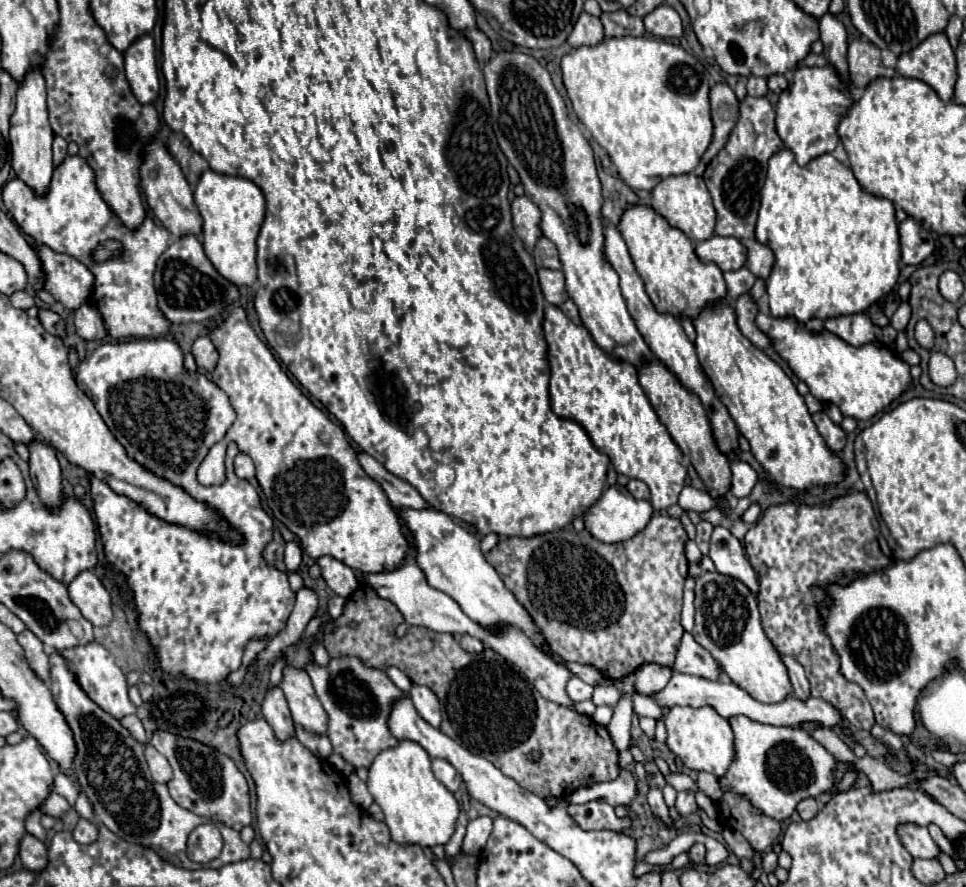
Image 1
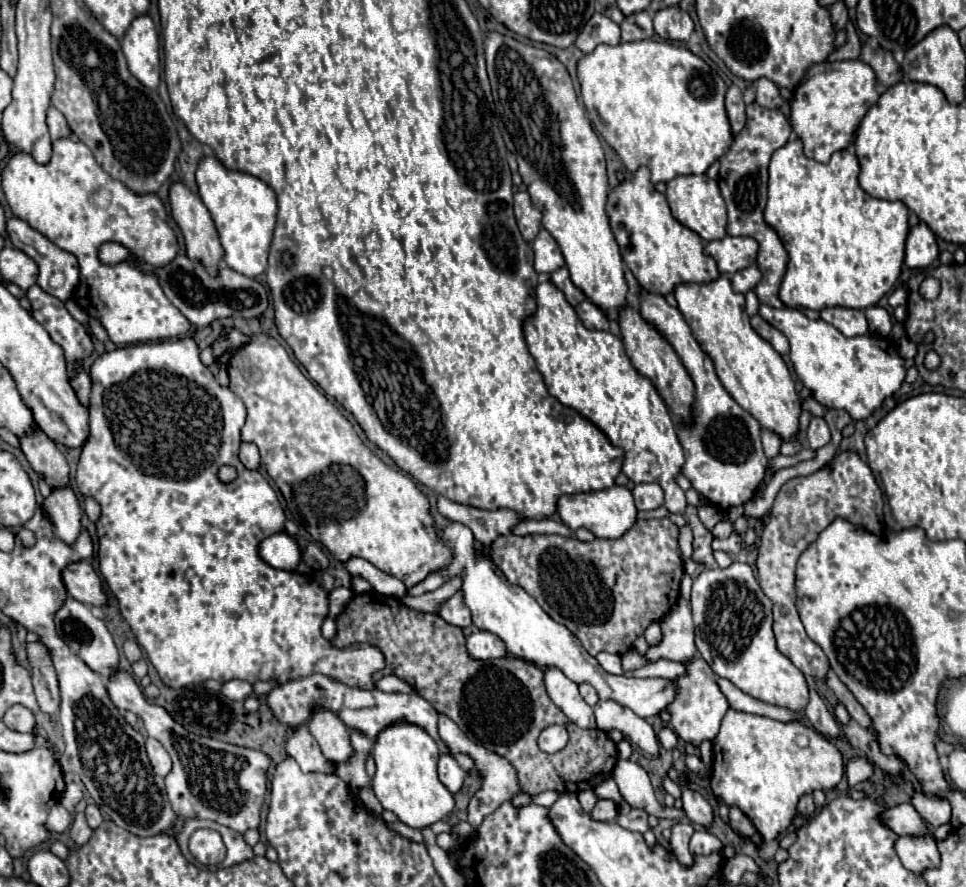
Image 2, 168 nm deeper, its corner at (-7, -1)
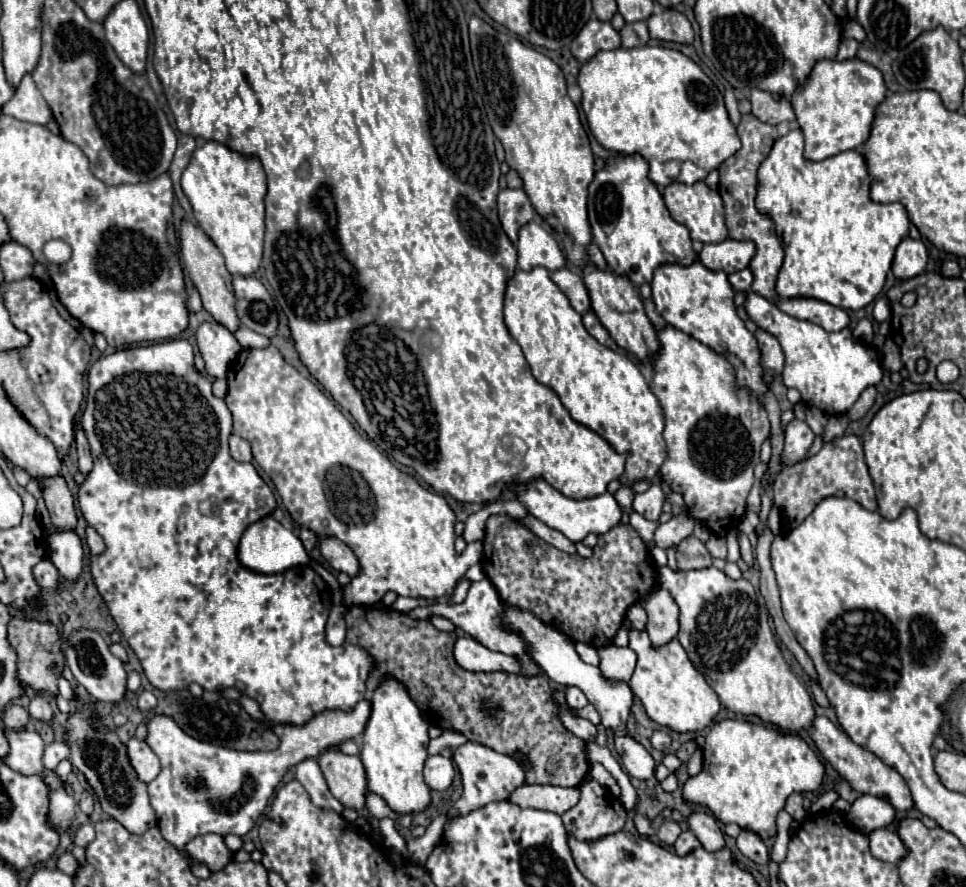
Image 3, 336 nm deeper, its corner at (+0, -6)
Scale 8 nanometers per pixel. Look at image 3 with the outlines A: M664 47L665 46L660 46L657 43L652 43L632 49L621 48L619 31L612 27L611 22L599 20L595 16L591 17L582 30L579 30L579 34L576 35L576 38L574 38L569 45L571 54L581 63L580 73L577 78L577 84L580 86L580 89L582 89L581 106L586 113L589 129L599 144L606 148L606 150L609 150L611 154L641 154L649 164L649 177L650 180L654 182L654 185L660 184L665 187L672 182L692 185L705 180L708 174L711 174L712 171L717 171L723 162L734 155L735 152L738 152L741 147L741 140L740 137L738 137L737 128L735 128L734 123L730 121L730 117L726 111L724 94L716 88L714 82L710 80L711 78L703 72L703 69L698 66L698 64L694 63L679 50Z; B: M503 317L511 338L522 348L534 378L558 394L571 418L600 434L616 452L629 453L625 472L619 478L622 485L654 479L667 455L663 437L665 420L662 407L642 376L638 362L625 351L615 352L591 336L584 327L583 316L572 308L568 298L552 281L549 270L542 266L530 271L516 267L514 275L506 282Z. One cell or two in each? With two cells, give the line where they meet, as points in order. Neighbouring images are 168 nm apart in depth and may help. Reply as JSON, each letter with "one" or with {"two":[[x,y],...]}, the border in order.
{"A":{"two":[[620,47],[600,50],[581,65]]},"B":"one"}

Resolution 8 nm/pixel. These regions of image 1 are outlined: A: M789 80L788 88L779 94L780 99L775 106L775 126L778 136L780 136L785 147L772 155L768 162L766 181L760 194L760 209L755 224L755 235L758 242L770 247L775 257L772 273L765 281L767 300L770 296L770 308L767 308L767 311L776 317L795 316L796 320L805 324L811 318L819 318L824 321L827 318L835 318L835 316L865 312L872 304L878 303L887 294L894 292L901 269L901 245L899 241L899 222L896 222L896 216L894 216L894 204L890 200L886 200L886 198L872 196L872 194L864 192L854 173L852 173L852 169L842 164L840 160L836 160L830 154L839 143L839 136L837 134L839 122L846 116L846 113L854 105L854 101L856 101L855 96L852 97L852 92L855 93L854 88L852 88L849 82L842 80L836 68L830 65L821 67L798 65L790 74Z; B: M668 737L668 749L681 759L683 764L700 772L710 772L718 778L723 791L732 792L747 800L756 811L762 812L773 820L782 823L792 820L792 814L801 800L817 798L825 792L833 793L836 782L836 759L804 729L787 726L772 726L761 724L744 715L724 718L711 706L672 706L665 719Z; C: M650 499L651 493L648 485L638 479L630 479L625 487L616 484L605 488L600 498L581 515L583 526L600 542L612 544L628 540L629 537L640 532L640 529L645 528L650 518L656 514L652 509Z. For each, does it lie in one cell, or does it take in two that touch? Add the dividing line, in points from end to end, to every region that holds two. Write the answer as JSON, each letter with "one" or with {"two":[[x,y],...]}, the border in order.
{"A":{"two":[[785,147],[800,165],[822,153],[829,153]]},"B":{"two":[[727,719],[732,733],[732,759],[725,772],[718,778]]},"C":{"two":[[624,487],[637,499],[649,500]]}}

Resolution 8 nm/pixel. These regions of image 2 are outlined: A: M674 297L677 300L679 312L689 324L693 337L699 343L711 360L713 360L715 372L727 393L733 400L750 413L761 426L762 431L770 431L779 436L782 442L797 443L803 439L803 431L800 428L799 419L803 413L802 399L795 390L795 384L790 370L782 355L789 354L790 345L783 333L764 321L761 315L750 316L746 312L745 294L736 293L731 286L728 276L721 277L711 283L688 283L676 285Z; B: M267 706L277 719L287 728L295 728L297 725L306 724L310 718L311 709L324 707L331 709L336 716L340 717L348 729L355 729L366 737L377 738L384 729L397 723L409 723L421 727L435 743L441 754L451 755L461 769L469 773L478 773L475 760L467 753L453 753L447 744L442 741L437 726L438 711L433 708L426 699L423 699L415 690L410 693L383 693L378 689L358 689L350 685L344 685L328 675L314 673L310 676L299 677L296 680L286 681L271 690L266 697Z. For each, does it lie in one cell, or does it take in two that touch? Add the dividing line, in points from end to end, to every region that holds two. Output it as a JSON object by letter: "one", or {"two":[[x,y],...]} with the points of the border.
{"A":{"two":[[750,316],[750,326],[781,355]]},"B":"one"}

